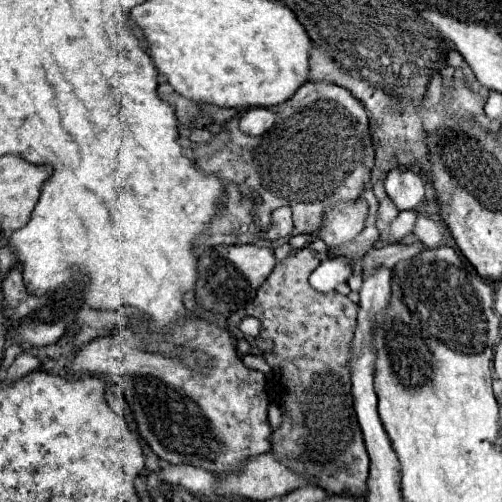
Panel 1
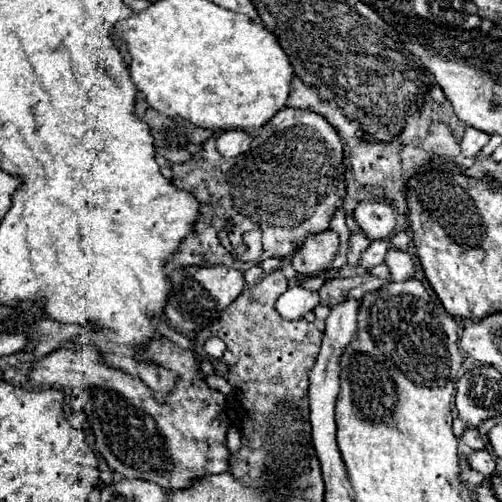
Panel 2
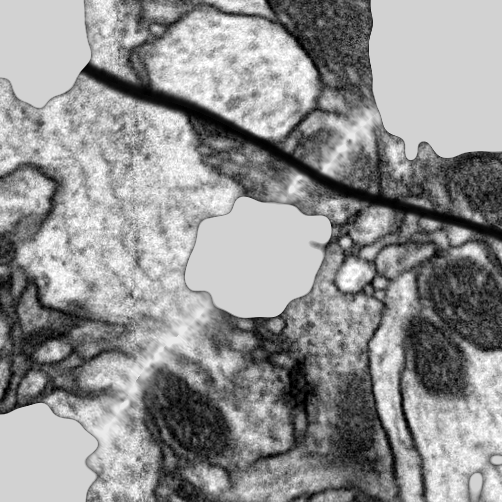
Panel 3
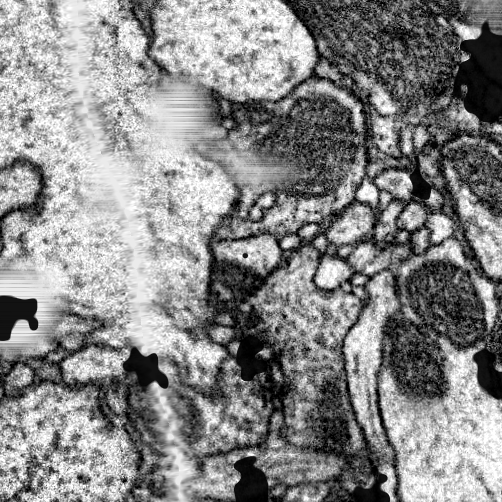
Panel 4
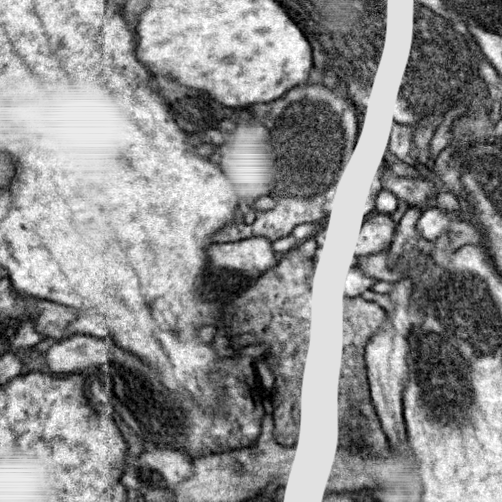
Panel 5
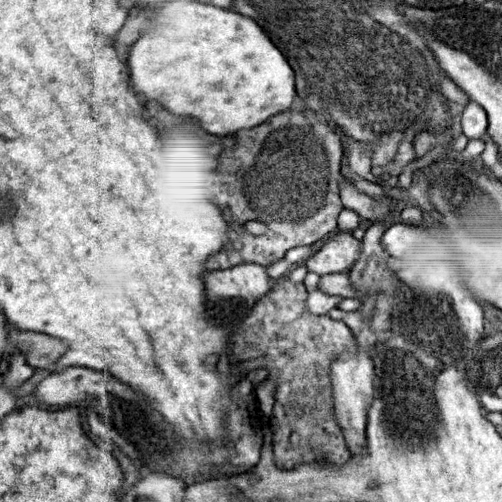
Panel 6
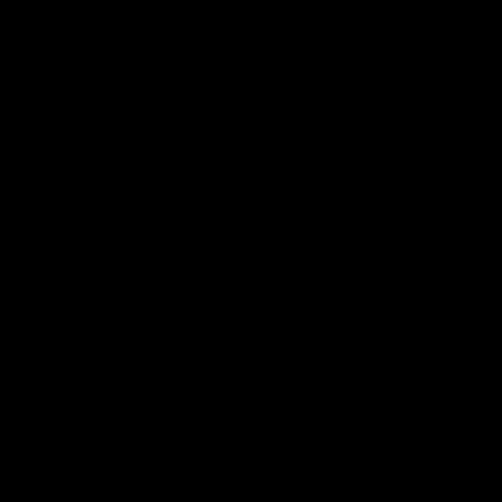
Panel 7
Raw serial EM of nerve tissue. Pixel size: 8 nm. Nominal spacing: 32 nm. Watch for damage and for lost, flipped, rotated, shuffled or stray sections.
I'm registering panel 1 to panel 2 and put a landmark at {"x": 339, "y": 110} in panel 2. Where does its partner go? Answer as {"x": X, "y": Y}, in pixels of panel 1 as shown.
{"x": 361, "y": 82}

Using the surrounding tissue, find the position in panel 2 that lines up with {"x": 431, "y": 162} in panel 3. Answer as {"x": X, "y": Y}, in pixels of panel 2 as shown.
{"x": 394, "y": 173}

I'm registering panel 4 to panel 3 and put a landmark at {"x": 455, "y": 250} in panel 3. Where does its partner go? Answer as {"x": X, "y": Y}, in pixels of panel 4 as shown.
{"x": 431, "y": 248}

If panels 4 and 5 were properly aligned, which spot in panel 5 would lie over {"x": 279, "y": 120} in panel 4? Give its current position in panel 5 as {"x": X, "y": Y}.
{"x": 272, "y": 123}

